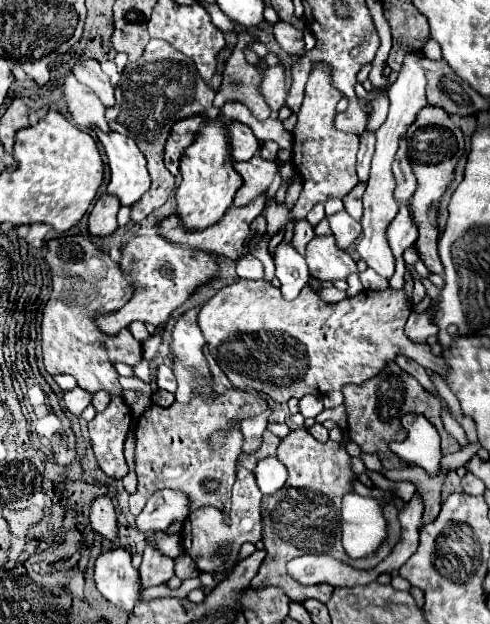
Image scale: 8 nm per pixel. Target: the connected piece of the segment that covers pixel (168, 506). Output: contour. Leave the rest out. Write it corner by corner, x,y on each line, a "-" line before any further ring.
159,490
155,492
141,514
135,518
139,532
159,532
173,522
183,522
189,514
189,500
181,492

